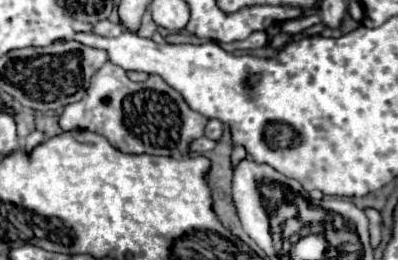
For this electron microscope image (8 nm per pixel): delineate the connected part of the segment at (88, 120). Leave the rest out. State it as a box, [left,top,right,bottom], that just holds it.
[60,62,208,156]

